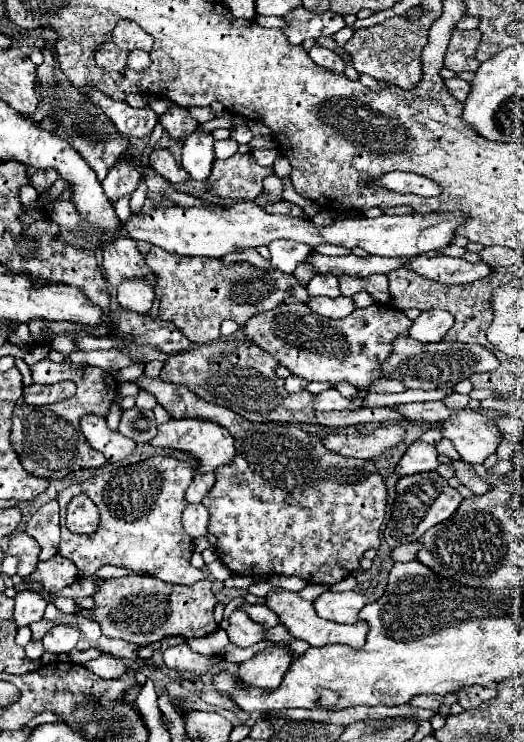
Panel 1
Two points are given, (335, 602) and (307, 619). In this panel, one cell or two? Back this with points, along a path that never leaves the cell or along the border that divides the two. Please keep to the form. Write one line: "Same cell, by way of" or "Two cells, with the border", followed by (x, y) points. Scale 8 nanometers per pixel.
Two cells, with the border (328, 589), (325, 593), (319, 594), (313, 602), (316, 613), (322, 619), (350, 625), (359, 623), (361, 620)

